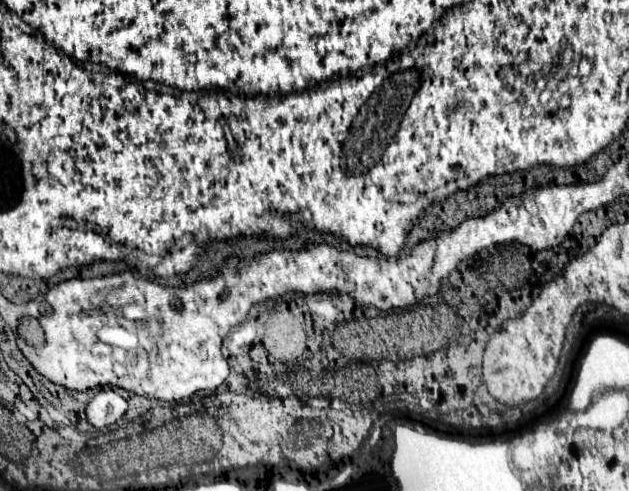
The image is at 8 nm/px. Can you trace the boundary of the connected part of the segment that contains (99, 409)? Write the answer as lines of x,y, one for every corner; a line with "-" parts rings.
101,389
87,405
87,419
93,427
107,427
127,411
127,401
113,389

